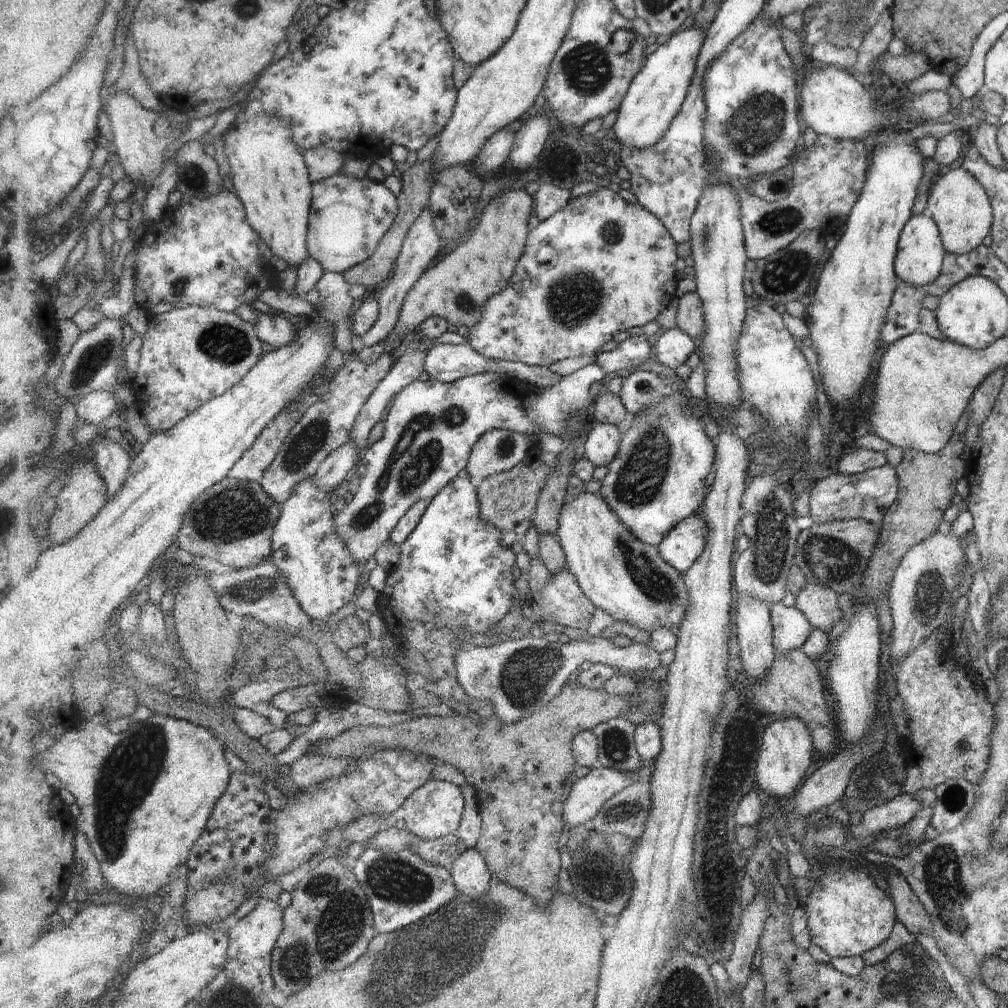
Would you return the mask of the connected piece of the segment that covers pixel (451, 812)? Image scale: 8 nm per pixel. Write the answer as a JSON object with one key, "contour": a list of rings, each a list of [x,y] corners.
{"contour":[[[431,779],[407,798],[399,816],[405,823],[404,830],[423,840],[438,840],[448,836],[455,838],[459,826],[462,824],[465,804],[463,790],[457,784]]]}

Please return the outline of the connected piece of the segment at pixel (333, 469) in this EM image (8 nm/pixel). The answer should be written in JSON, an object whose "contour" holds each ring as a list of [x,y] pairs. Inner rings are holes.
{"contour":[[[345,444],[340,450],[325,458],[318,472],[312,477],[315,486],[331,493],[331,490],[335,490],[343,480],[348,480],[351,473],[358,468],[360,463],[357,458],[355,444]]]}

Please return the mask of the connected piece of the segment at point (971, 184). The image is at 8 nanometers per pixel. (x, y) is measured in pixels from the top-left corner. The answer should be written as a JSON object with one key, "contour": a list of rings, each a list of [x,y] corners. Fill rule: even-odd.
{"contour":[[[949,168],[939,172],[927,194],[926,213],[935,222],[942,248],[951,255],[963,255],[977,246],[990,233],[991,206],[985,190],[963,168]]]}

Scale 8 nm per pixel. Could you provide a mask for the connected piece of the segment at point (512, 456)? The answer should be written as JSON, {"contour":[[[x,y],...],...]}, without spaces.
{"contour":[[[506,429],[491,430],[471,454],[467,472],[476,482],[508,472],[527,459],[535,439]]]}

